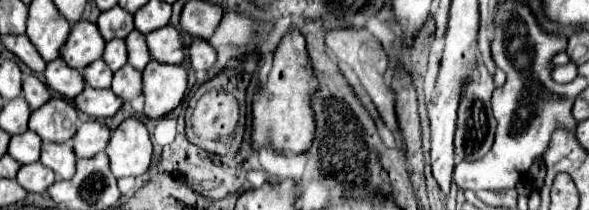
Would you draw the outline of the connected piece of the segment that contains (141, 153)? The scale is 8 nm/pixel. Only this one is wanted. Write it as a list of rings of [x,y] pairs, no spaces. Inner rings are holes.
[[[125,119],[113,133],[107,155],[113,175],[139,177],[149,169],[151,163],[151,139],[147,127],[139,119]]]

